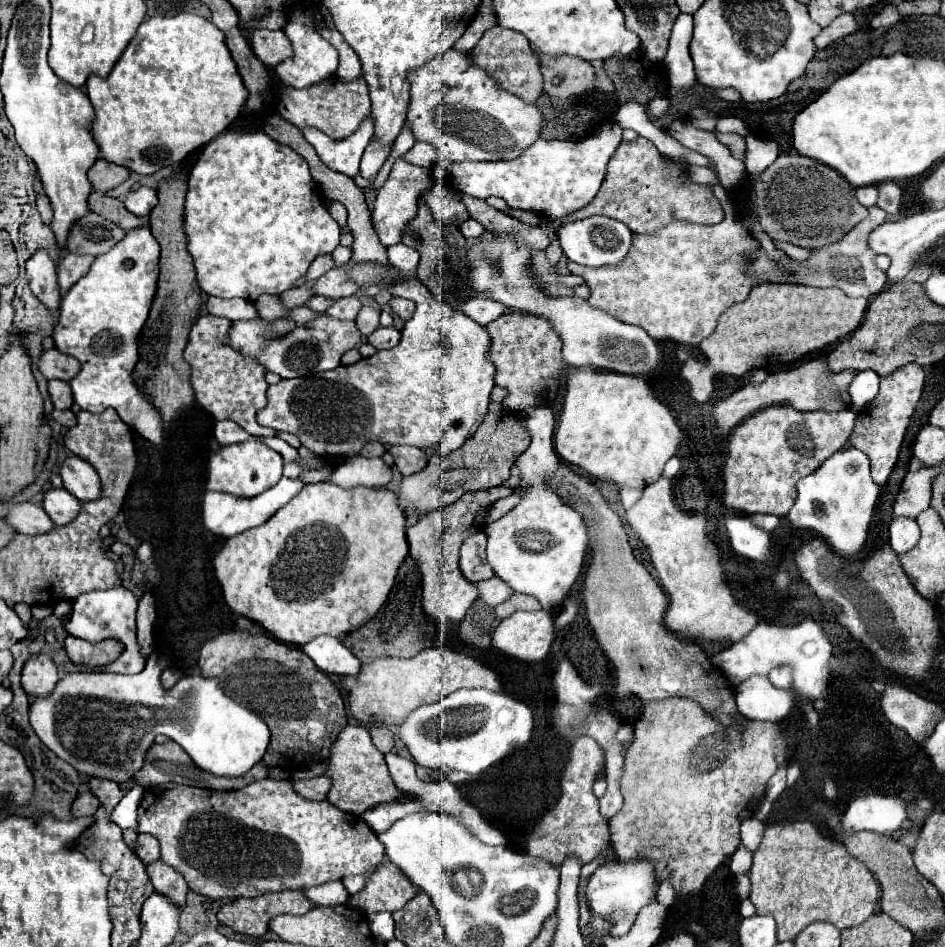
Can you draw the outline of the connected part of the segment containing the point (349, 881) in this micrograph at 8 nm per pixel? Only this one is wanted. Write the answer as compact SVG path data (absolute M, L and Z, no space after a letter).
M370 867L368 873L360 873L360 875L348 875L348 877L344 877L342 883L344 883L346 891L348 891L350 895L360 893L360 891L366 887L366 881L368 881L368 877L370 877L374 871L376 871L376 867Z

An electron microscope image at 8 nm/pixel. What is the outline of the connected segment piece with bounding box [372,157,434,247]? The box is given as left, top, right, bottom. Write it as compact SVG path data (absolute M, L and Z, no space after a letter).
M398 157L392 165L392 171L390 171L390 177L388 181L384 183L384 187L378 191L376 195L376 201L374 201L374 211L372 211L372 225L374 225L374 231L380 239L380 243L384 247L390 247L390 245L396 245L400 243L402 239L402 231L404 231L404 225L416 215L416 205L418 205L418 195L432 187L434 181L430 179L430 171L424 169L424 167L418 167L418 165L412 165L412 163L406 163L404 157Z

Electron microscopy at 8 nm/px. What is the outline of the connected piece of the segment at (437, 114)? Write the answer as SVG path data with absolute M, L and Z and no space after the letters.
M448 49L420 69L408 73L408 119L414 139L436 147L448 161L508 161L526 151L542 131L542 113L536 105L498 89L488 73L474 67L466 53Z

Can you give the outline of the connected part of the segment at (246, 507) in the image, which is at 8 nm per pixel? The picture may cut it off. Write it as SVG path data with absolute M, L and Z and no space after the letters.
M328 463L326 467L322 469L304 469L304 473L296 479L290 479L290 477L282 477L278 481L278 485L270 487L266 493L260 493L258 497L234 497L234 495L228 495L228 493L218 493L218 491L206 491L203 497L202 503L202 519L204 527L214 533L214 535L220 535L220 537L234 537L234 535L240 535L244 531L248 531L250 527L258 527L262 525L264 521L268 521L282 505L286 505L298 491L302 491L304 487L304 481L306 483L318 483L318 481L328 481L328 473L332 469L334 463Z

